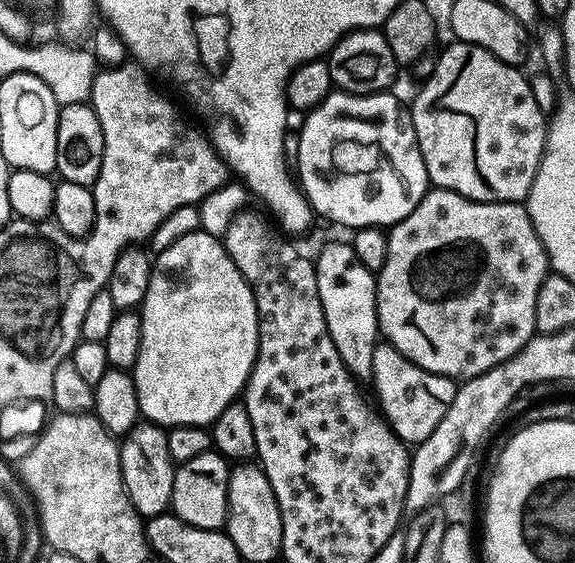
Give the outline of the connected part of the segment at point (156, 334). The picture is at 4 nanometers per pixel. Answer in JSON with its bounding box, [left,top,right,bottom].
[133,229,259,429]

